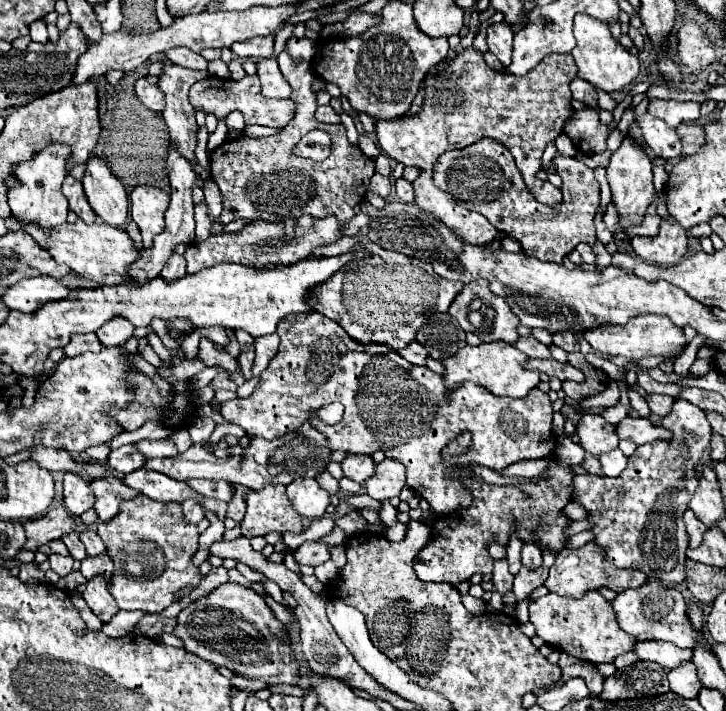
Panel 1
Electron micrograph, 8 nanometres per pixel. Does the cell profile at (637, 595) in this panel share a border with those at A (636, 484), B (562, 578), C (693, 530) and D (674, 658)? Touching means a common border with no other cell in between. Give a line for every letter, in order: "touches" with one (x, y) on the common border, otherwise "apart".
A: touches (663, 581)
B: touches (633, 588)
C: apart
D: touches (667, 641)

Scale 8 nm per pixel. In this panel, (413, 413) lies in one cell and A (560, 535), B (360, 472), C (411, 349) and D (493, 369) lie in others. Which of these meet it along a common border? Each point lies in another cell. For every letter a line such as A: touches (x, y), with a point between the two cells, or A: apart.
A: touches (459, 507)
B: touches (360, 453)
C: touches (407, 361)
D: touches (485, 389)

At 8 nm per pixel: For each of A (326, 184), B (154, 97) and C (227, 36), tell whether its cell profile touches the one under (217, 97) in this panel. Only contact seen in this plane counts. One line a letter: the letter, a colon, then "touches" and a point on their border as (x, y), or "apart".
A: touches (293, 112)
B: apart
C: apart

